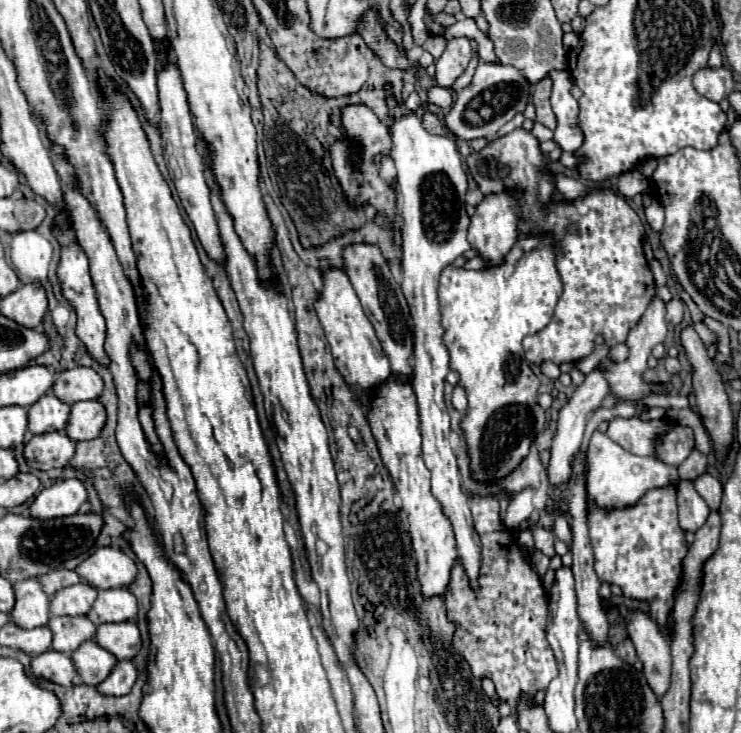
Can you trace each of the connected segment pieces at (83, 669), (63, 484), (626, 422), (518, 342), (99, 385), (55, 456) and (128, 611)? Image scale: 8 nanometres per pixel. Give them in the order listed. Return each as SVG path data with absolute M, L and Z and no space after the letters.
M86 641L84 645L80 645L80 649L72 653L72 661L84 683L100 685L112 673L118 659L96 641Z
M64 479L48 489L42 489L30 505L30 513L36 519L64 517L78 513L84 503L88 503L88 491L84 483L80 479Z
M638 415L634 419L612 419L606 435L634 455L654 455L654 437L666 433L672 425L664 419L656 421L640 421Z
M518 233L514 247L504 255L502 263L486 269L470 271L464 267L448 265L440 275L438 299L444 327L444 343L450 353L450 369L458 371L460 383L468 395L470 411L462 419L462 429L470 447L472 475L478 481L496 481L508 475L528 455L530 443L546 423L546 413L536 403L538 377L532 373L530 363L524 359L522 339L544 329L552 315L556 301L562 293L560 273L556 269L554 235L546 233Z
M74 367L58 373L52 389L56 397L72 405L84 399L98 399L104 391L104 381L92 367Z
M50 431L26 439L24 459L32 469L50 471L56 467L66 467L76 453L76 441L72 441L64 431Z
M106 589L98 593L96 603L92 605L88 617L92 623L122 623L136 619L138 615L138 601L130 593L130 589Z

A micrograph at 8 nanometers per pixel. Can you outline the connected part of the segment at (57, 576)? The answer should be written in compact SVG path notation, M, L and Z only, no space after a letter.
M58 569L58 571L46 573L46 575L38 577L38 579L44 585L44 591L48 595L54 595L54 593L58 593L64 587L70 587L70 585L76 585L76 583L84 581L76 571L68 571L68 569Z

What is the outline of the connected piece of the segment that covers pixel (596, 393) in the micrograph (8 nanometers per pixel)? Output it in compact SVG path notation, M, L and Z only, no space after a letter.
M594 369L592 373L586 375L584 383L574 391L574 395L570 397L570 401L560 409L560 415L558 415L558 423L556 423L556 433L554 433L554 439L552 439L552 457L550 457L550 467L548 467L548 473L550 473L550 483L556 485L556 487L562 487L572 469L570 469L570 463L572 459L576 457L576 453L580 451L580 445L582 445L582 435L584 435L584 427L586 423L590 421L590 417L594 415L594 411L602 405L604 397L610 393L610 383L606 381L604 377L604 369Z

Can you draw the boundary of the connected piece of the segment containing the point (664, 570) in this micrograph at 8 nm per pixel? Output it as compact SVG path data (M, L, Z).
M676 485L650 489L646 495L642 495L642 499L638 499L636 505L624 507L624 509L600 507L596 505L594 499L588 499L588 531L590 531L590 543L592 543L594 559L596 559L594 569L600 581L618 585L624 597L648 603L650 605L648 615L660 625L664 635L670 635L668 617L674 607L674 591L680 585L684 557L688 553L688 545L684 539L686 531L678 525L678 515L676 515Z

